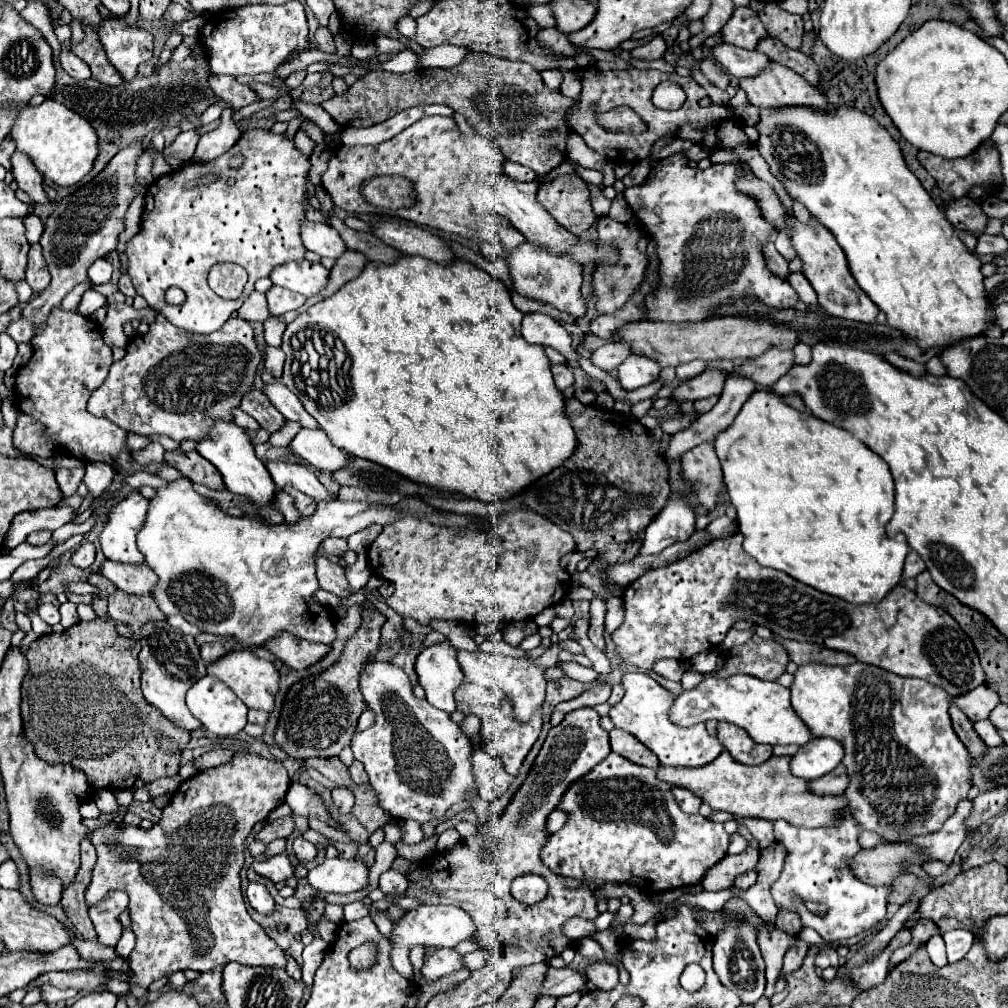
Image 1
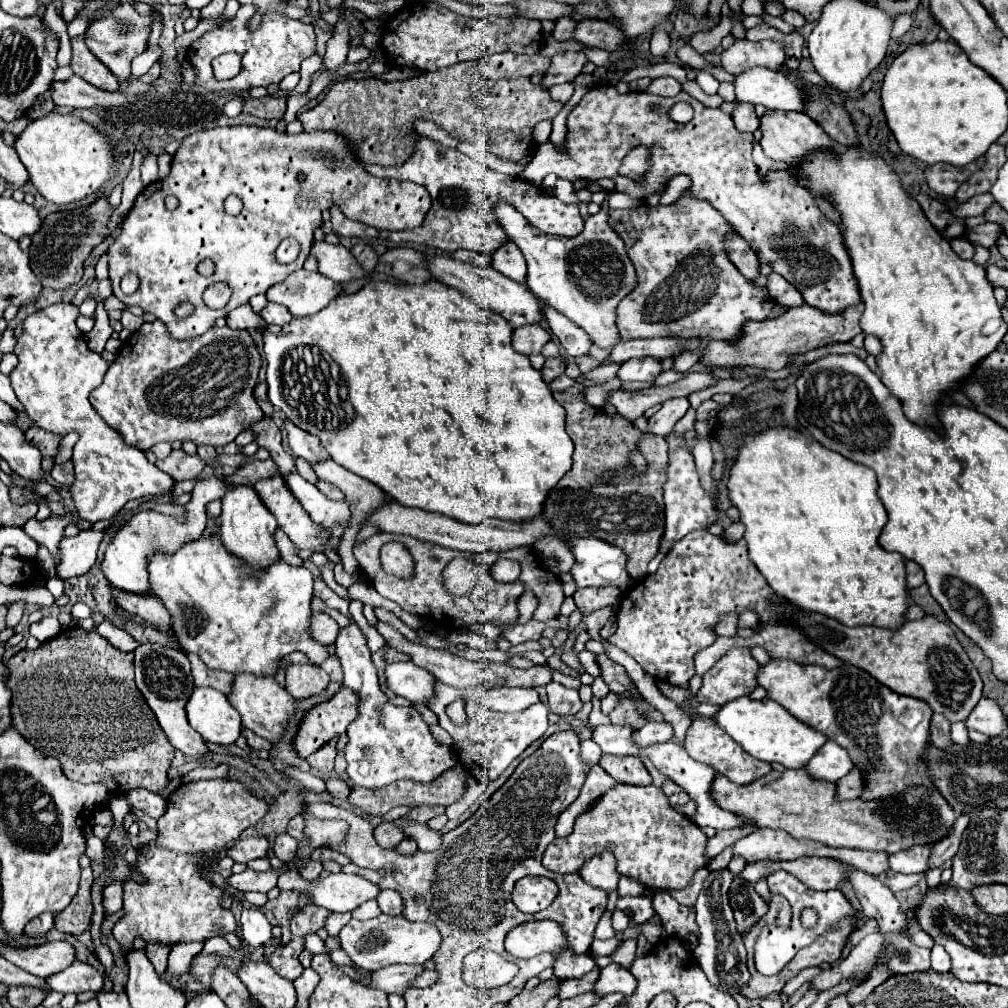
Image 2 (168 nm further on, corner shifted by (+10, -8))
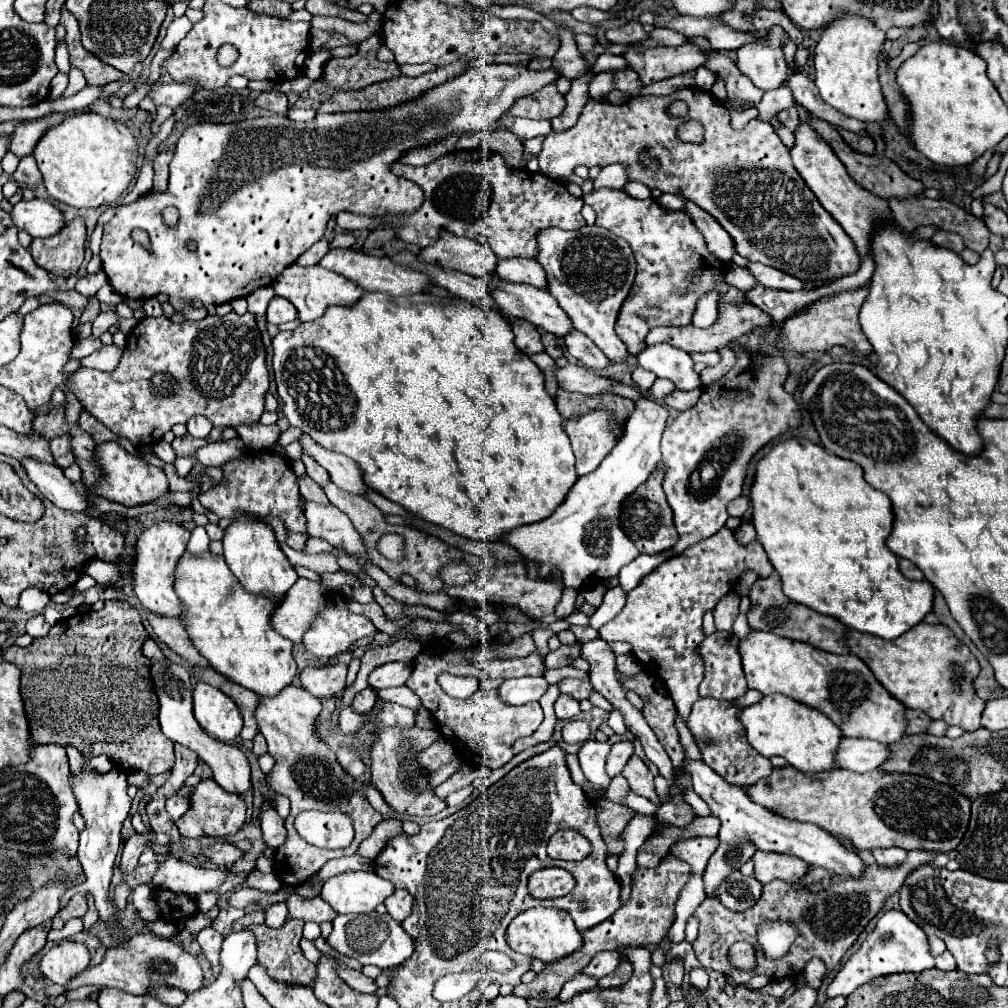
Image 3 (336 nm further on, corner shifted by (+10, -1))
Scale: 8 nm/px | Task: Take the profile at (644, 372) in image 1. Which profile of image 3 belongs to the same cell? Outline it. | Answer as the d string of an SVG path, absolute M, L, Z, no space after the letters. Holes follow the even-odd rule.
M671 345L645 347L637 355L637 363L639 367L655 373L657 377L671 379L681 391L691 391L701 387L699 375L693 371L693 361L689 353L673 349Z

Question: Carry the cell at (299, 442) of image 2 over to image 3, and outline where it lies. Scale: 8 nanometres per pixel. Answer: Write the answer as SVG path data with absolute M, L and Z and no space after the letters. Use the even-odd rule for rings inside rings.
M301 435L299 437L299 443L303 447L303 451L313 457L321 467L325 467L331 475L331 481L349 491L349 493L355 493L355 495L363 495L365 491L365 483L363 483L363 477L361 477L361 471L357 469L357 465L341 455L341 453L335 453L331 449L325 449L323 445L319 445L317 441L313 441L309 435Z

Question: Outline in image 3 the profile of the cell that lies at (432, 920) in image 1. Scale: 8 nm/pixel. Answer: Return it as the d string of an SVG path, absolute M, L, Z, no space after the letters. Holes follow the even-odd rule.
M375 911L365 915L337 915L333 921L333 933L327 937L327 943L341 955L353 957L363 965L375 965L381 969L405 963L415 951L415 941L403 929L403 925L387 913L379 915Z

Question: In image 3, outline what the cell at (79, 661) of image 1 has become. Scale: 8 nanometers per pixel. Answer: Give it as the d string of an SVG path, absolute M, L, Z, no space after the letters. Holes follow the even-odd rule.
M109 599L101 611L77 613L29 647L11 645L3 659L21 669L21 697L33 743L73 745L85 757L105 755L119 771L165 773L175 763L173 741L161 733L149 667L141 653L147 631L135 607Z

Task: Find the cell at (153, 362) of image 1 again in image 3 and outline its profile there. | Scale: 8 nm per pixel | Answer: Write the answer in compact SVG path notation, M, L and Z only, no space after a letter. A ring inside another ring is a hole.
M233 311L203 321L173 323L167 317L143 317L127 335L127 347L117 369L97 371L79 369L71 375L67 387L83 401L97 421L111 429L117 437L129 439L135 447L155 445L173 425L187 423L195 415L207 417L215 427L237 427L259 423L263 415L263 399L269 389L269 373L265 367L265 347L251 313L235 315Z

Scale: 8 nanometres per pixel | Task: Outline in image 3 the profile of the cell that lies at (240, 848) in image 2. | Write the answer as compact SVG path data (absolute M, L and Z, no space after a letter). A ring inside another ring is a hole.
M227 841L225 843L213 843L213 845L205 847L201 853L205 857L209 857L215 865L229 865L229 863L235 863L237 859L243 857L243 851Z

